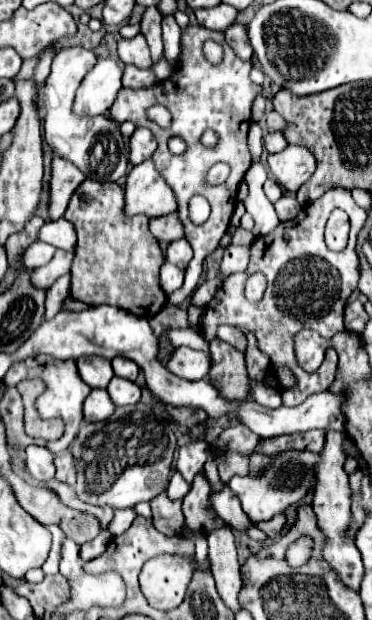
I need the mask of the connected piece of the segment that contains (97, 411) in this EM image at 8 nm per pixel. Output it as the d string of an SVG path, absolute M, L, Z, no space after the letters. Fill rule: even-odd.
M92 389L92 393L84 401L84 421L96 423L104 421L114 413L114 403L108 397L106 389Z

